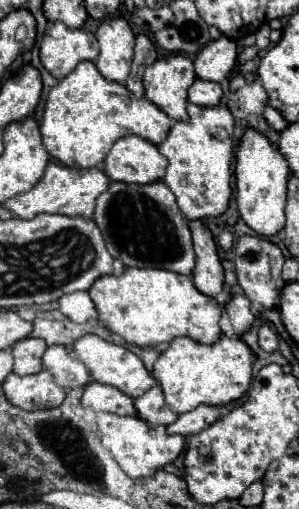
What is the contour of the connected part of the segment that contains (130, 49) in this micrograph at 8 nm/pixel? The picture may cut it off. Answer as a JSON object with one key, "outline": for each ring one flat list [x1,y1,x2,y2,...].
{"outline":[[106,18,96,30,96,38,100,44,100,56,96,60,96,68,100,70,100,74,112,82,126,82,134,56,134,32,130,24,124,18]]}

